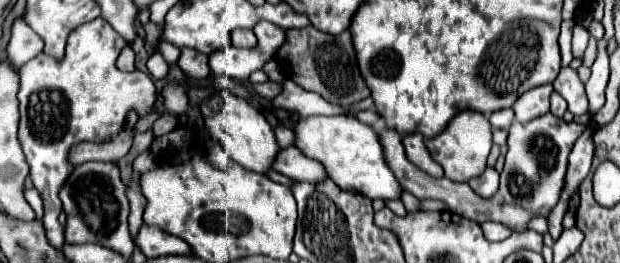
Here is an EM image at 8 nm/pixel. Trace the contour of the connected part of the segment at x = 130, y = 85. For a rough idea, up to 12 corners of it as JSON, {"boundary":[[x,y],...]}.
{"boundary":[[102,17],[62,59],[20,69],[18,141],[64,245],[58,197],[82,141],[148,115],[152,79],[122,73],[126,41]]}

